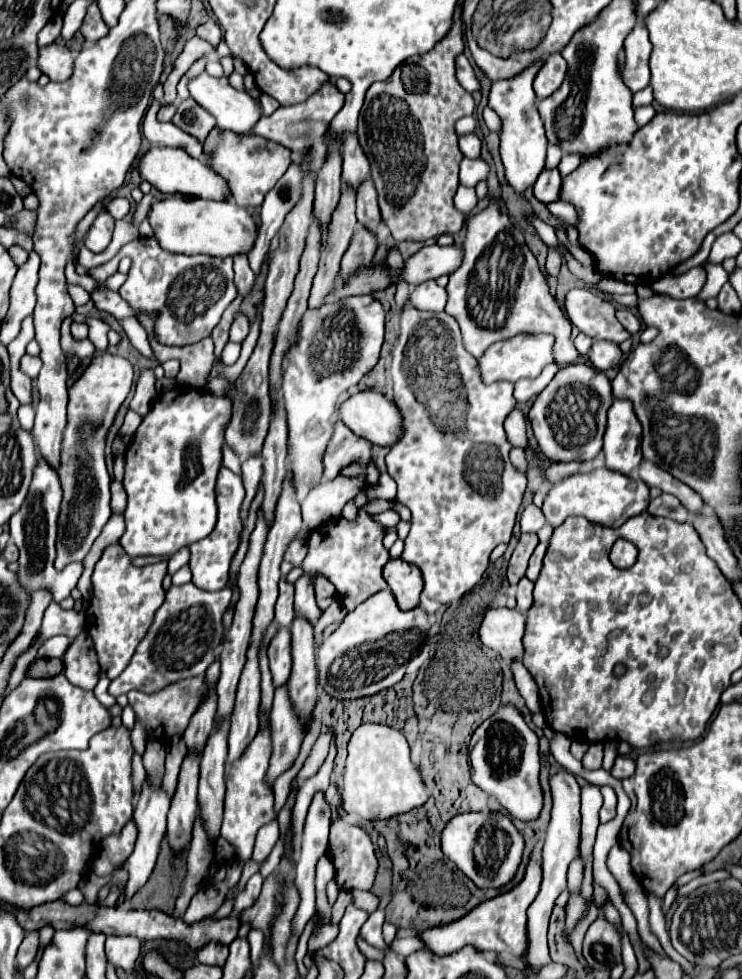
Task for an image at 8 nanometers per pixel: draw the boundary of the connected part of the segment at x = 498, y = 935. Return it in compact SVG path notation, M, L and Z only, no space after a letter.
M536 844L526 874L518 886L514 886L504 894L498 894L492 900L486 900L484 904L480 904L480 908L474 908L472 912L468 912L468 916L462 916L452 924L444 924L444 928L424 930L420 934L424 948L436 952L438 956L446 956L472 944L478 950L482 948L482 952L496 952L496 954L508 952L514 956L522 956L526 950L526 910L532 904L534 896L538 896L540 892L540 852L542 852L542 844Z

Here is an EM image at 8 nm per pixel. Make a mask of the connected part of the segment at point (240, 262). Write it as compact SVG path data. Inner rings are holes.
M236 256L234 258L234 284L240 296L248 296L252 292L254 286L254 272L248 266L248 258L246 256Z

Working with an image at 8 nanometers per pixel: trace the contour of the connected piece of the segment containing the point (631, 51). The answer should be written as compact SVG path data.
M636 22L636 28L632 28L628 38L624 40L626 66L622 70L622 80L632 92L646 88L650 82L650 68L648 68L650 52L652 42L648 40L648 30L644 28L644 22Z

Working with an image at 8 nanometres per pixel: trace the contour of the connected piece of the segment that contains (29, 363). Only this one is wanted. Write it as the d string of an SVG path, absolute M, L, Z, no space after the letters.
M26 354L22 358L22 364L20 366L22 366L22 372L26 372L30 378L36 378L38 372L40 372L40 368L42 368L42 360L40 360L40 356Z

